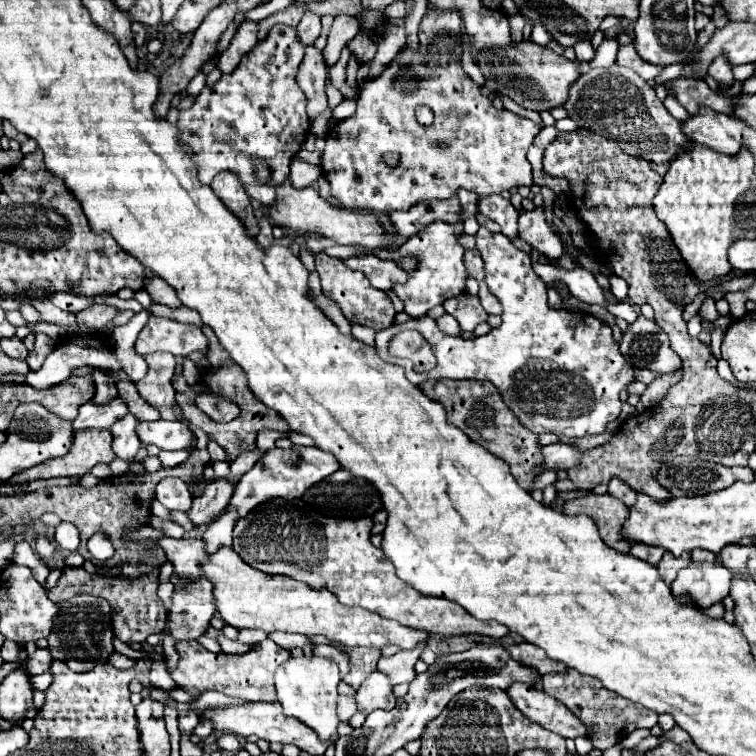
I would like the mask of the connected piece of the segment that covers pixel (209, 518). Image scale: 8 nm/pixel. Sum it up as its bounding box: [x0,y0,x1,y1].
[186,478,232,526]

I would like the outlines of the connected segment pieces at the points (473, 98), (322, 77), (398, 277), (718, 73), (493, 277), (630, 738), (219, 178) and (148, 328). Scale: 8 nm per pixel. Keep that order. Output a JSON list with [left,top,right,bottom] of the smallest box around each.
[[322,40,540,214],[296,46,328,120],[344,254,406,290],[708,56,734,84],[376,228,636,436],[620,729,649,749],[210,172,258,236],[134,315,208,356]]

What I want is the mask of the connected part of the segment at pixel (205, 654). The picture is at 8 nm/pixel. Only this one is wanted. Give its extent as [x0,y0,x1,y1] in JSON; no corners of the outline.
[172,640,290,702]

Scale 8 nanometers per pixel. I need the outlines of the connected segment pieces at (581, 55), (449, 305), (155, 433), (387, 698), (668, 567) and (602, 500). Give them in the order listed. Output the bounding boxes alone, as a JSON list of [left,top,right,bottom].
[[574,40,594,60],[444,292,488,330],[138,422,192,450],[356,668,396,712],[658,552,690,584],[562,494,630,554]]

